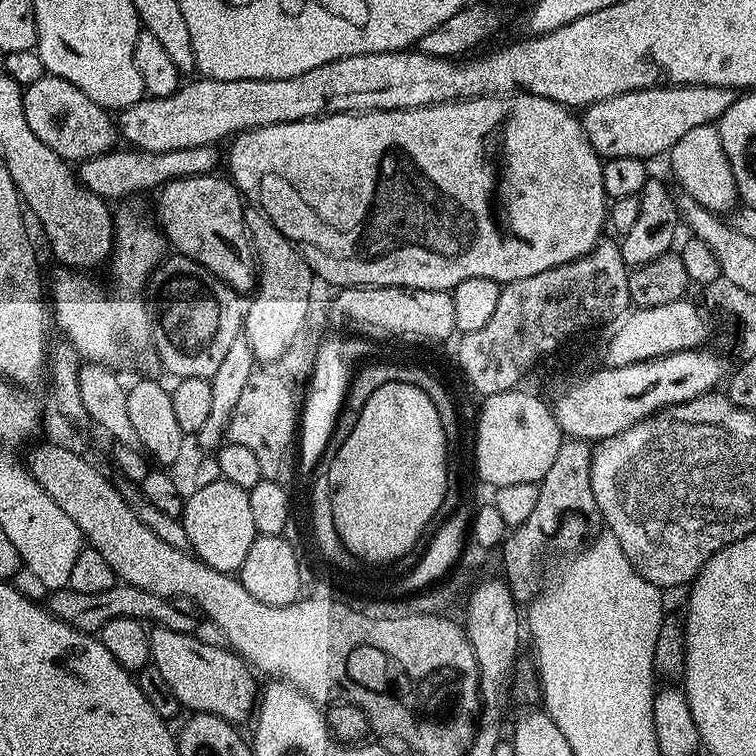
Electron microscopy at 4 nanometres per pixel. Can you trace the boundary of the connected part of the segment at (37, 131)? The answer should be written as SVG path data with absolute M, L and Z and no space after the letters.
M45 74L24 88L23 110L30 130L43 145L71 164L80 164L90 157L111 151L118 142L118 128L111 113L72 82Z

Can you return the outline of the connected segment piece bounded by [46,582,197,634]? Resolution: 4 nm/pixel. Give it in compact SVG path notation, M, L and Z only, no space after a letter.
M118 582L110 590L102 590L102 594L78 594L78 590L67 587L49 591L47 596L46 607L54 618L89 634L99 633L100 627L110 622L110 618L134 618L152 626L179 632L192 632L197 619L193 614L182 614L180 610L176 610L169 597L150 594L123 582Z

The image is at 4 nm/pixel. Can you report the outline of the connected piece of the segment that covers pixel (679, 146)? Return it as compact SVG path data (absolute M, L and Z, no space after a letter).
M703 124L682 134L667 153L666 160L672 163L672 176L680 183L683 195L694 198L698 206L717 214L727 214L737 207L736 179L730 170L730 158L722 150L719 127Z

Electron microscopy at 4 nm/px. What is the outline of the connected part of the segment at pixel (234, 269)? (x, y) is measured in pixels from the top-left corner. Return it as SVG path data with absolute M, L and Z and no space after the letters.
M220 174L178 178L159 189L162 235L181 256L189 256L233 290L248 294L256 287L256 253L244 227L246 201L231 179Z

